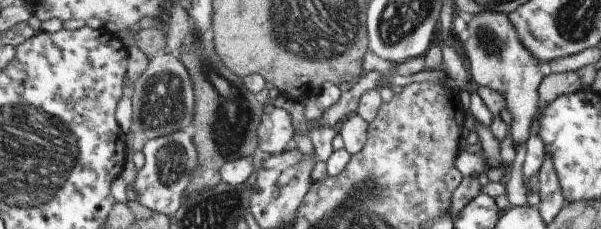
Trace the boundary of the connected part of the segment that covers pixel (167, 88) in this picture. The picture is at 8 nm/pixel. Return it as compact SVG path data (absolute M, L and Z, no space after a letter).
M176 53L160 54L151 59L144 74L140 75L134 85L132 97L132 122L125 135L128 148L142 151L147 141L167 136L186 129L197 111L197 93L192 75Z

